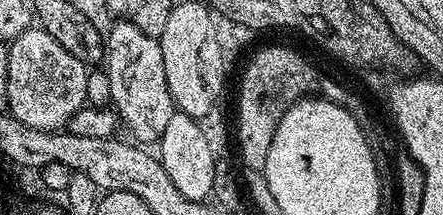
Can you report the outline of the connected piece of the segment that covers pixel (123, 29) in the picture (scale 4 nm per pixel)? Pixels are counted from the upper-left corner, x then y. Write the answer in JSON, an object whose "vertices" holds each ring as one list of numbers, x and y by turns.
{"vertices":[[125,21,115,24,104,39,104,70,111,85,110,102,139,144,157,144,176,110,168,91,168,77,164,77,162,44,155,36,136,29,136,25]]}

